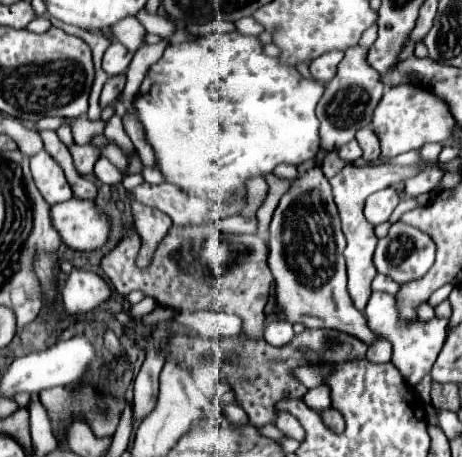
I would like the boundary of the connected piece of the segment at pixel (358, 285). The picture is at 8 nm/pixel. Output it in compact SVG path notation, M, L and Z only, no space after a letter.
M346 164L336 176L330 178L330 186L332 186L332 192L334 192L334 202L336 202L336 206L338 206L340 220L342 220L342 232L344 232L344 236L346 236L344 258L346 258L346 268L348 268L348 294L350 294L354 306L356 306L360 312L364 312L364 306L366 306L366 302L368 302L368 298L370 298L370 292L372 292L372 290L370 290L370 282L372 282L372 278L376 276L376 266L374 266L374 262L372 262L372 256L374 256L376 242L378 242L378 238L376 238L376 234L374 234L374 226L370 226L370 224L366 222L364 212L362 212L362 210L364 210L364 204L366 204L366 198L368 198L370 194L374 194L376 190L382 190L382 188L394 186L394 184L398 184L398 182L404 182L406 178L414 176L420 168L422 168L422 166L418 166L418 168L400 168L400 166L392 166L392 164L384 164L384 166Z

